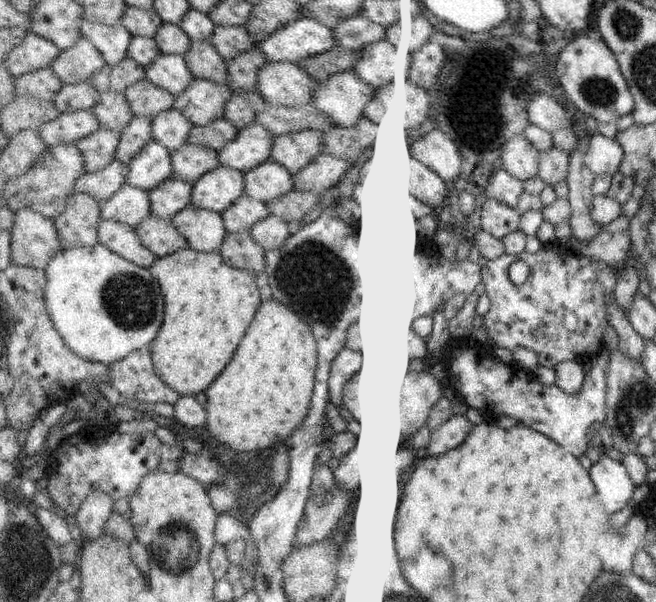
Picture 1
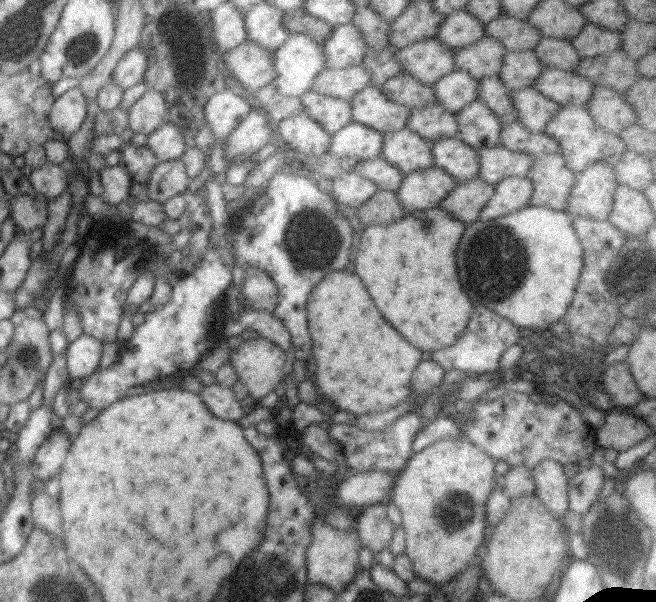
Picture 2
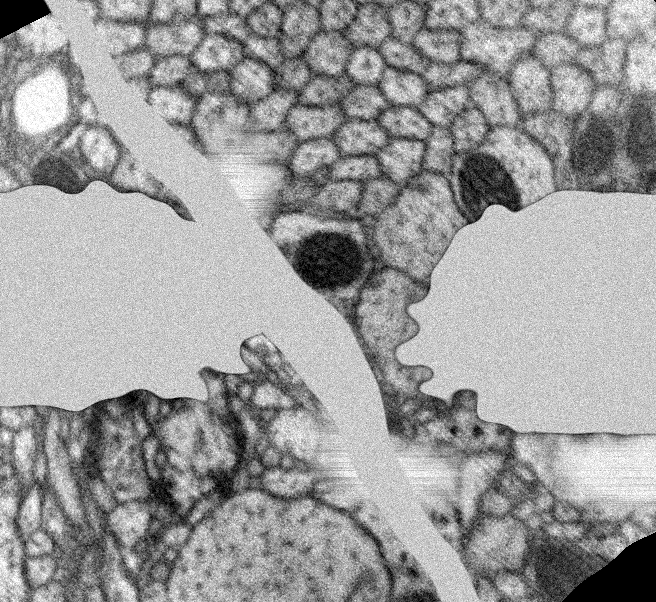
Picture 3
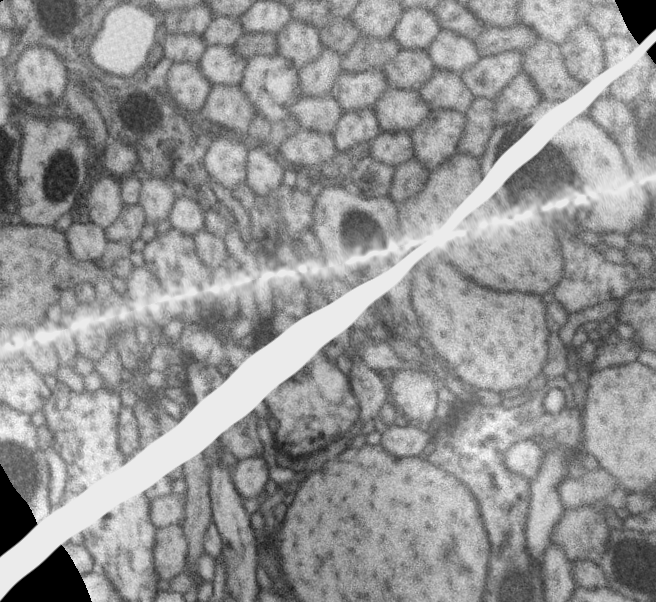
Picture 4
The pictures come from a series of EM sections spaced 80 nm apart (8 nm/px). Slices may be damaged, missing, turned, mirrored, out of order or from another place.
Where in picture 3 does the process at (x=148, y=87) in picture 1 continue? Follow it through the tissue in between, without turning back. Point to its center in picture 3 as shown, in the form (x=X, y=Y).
(x=371, y=26)

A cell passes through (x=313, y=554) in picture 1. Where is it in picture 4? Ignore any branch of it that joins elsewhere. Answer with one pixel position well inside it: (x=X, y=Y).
(x=582, y=531)

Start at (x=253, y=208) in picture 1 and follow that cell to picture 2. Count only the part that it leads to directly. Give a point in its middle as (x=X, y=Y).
(x=388, y=178)

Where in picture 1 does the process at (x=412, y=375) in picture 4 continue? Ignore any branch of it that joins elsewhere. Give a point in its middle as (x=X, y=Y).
(x=409, y=398)

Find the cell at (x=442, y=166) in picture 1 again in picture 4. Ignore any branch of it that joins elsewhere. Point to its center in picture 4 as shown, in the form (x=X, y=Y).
(x=226, y=166)

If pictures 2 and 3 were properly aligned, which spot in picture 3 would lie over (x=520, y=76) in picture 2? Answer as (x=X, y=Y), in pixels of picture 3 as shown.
(x=403, y=32)

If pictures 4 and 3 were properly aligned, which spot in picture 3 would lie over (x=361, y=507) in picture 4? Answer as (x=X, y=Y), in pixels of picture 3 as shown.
(x=257, y=552)

